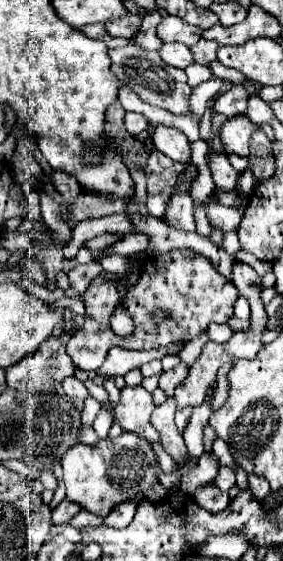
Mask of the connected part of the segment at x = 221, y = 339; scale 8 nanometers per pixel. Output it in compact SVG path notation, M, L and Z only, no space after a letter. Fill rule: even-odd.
M210 324L208 330L206 330L206 334L208 334L208 340L212 340L216 344L226 344L232 338L232 330L228 328L228 324L222 324L222 326Z

